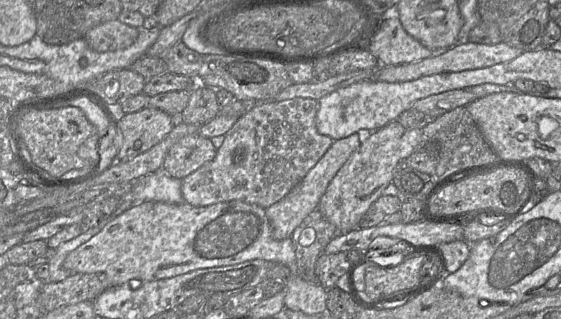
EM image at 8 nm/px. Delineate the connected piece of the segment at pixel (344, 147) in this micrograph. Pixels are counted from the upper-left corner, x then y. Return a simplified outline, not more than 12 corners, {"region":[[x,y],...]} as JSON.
{"region":[[335,140],[284,198],[266,209],[275,240],[291,238],[360,145]]}

